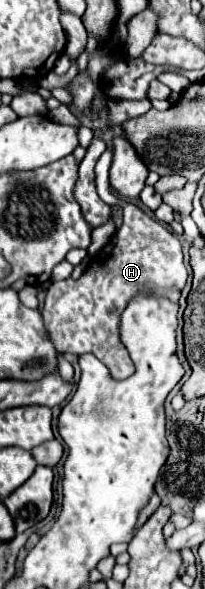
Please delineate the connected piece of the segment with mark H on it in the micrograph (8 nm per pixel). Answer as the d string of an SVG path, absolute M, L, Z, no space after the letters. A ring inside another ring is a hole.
M121 201L121 207L123 225L89 261L89 267L79 279L51 283L41 311L45 329L59 353L93 353L109 367L115 379L127 379L133 373L133 361L119 337L119 315L127 301L143 293L161 295L177 303L187 281L179 239L137 205Z

